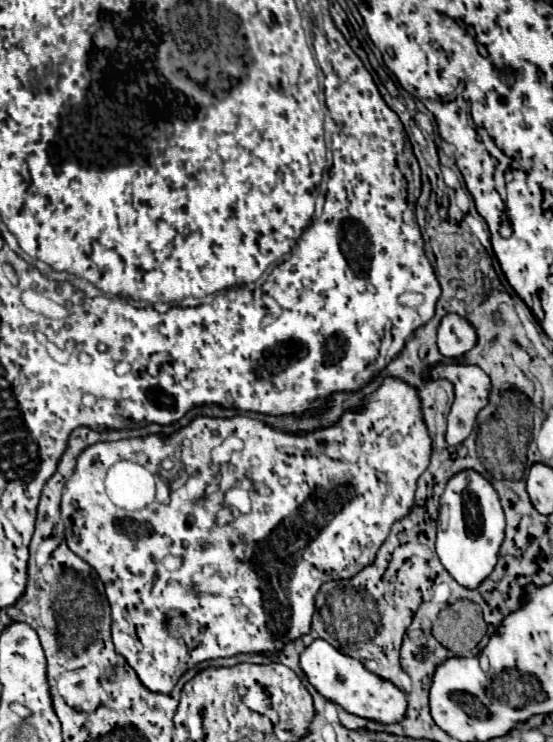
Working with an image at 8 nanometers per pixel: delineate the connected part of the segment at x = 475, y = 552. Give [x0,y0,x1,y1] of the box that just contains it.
[436,470,504,588]

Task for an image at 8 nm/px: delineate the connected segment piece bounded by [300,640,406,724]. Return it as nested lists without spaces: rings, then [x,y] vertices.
[[[314,640],[304,652],[300,654],[300,668],[308,676],[308,682],[328,700],[340,704],[346,712],[390,724],[400,720],[406,712],[406,696],[386,680],[380,680],[376,674],[368,672],[358,660],[338,652],[326,640]]]

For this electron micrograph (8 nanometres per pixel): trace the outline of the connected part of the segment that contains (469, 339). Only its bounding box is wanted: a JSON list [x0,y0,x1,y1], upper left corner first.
[438,314,476,358]

